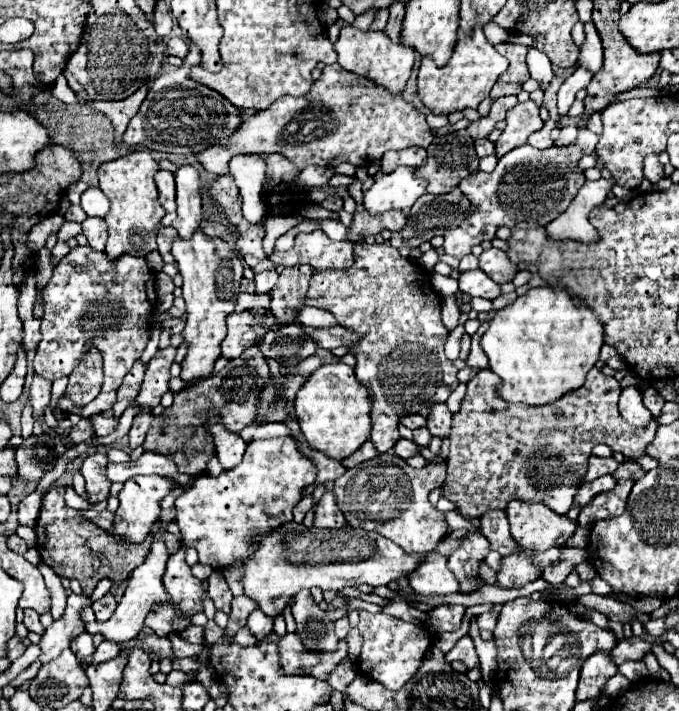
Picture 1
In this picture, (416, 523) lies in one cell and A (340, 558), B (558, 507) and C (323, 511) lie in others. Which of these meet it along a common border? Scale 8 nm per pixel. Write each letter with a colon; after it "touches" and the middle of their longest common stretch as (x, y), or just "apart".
A: touches (386, 537)
B: touches (446, 471)
C: touches (339, 508)

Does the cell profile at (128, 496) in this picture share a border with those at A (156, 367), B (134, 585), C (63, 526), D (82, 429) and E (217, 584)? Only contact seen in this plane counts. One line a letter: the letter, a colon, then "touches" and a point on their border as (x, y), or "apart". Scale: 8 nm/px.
A: apart
B: touches (160, 508)
C: touches (123, 541)
D: apart
E: apart

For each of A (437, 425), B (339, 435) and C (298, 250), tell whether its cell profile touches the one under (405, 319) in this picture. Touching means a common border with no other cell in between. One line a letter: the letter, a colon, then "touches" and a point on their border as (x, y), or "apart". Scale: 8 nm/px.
A: touches (435, 403)
B: touches (369, 398)
C: touches (340, 269)

